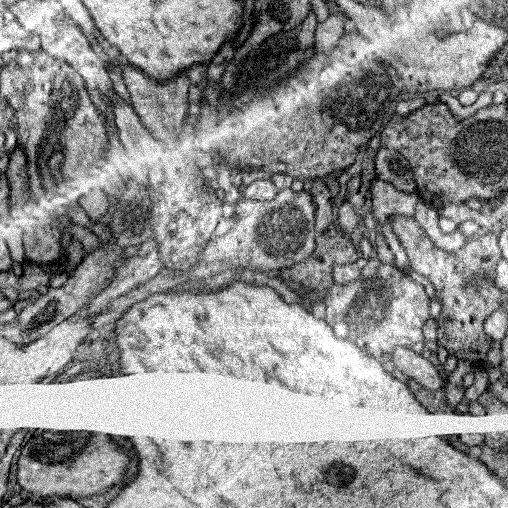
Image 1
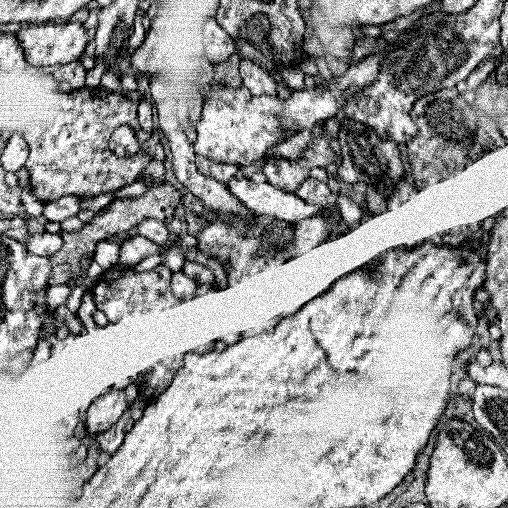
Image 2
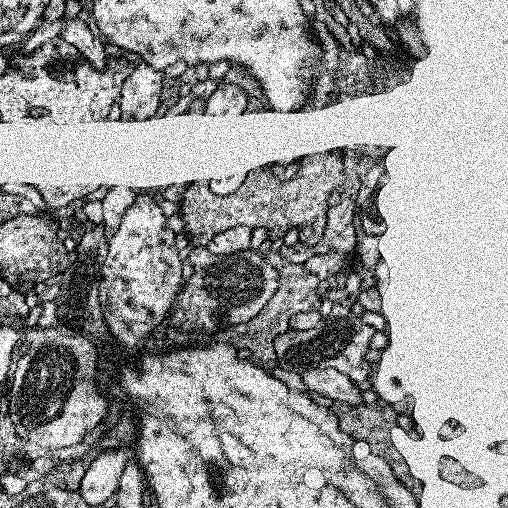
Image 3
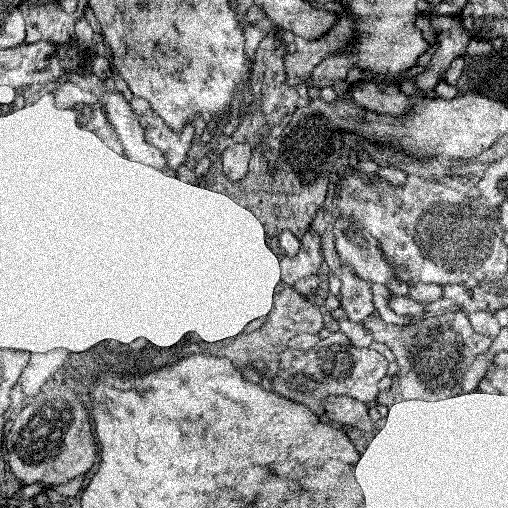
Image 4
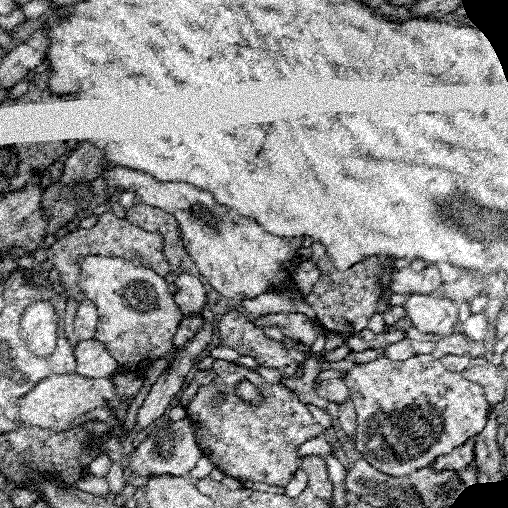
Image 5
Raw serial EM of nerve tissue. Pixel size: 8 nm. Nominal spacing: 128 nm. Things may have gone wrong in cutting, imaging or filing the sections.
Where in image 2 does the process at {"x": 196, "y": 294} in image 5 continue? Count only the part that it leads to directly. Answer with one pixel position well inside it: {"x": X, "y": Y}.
{"x": 267, "y": 200}

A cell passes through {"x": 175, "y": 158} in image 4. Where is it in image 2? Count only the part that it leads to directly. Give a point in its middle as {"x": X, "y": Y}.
{"x": 336, "y": 41}

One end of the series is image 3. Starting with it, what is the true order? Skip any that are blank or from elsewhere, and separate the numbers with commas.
3, 4, 1, 2, 5

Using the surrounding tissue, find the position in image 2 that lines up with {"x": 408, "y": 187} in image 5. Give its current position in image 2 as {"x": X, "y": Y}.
{"x": 178, "y": 454}

